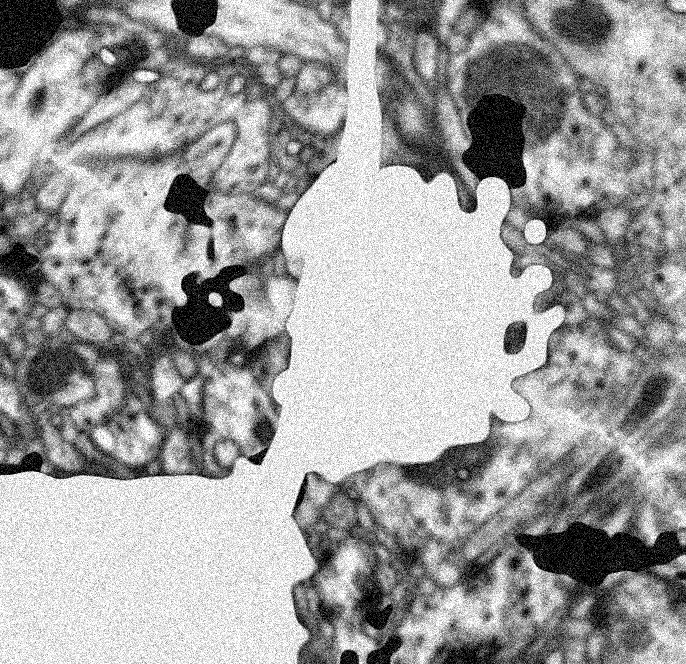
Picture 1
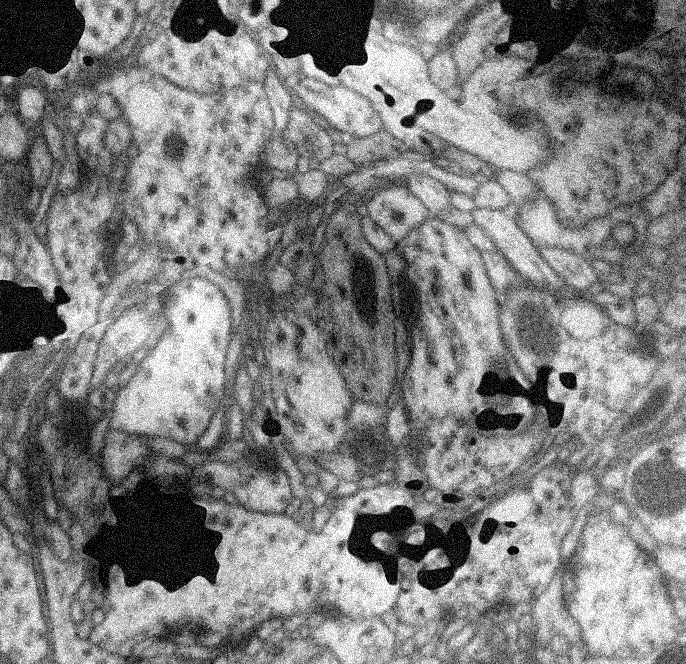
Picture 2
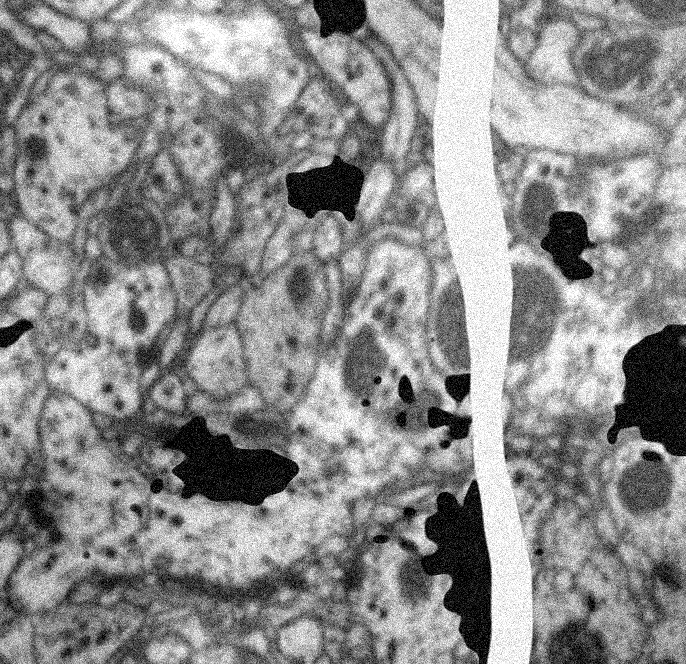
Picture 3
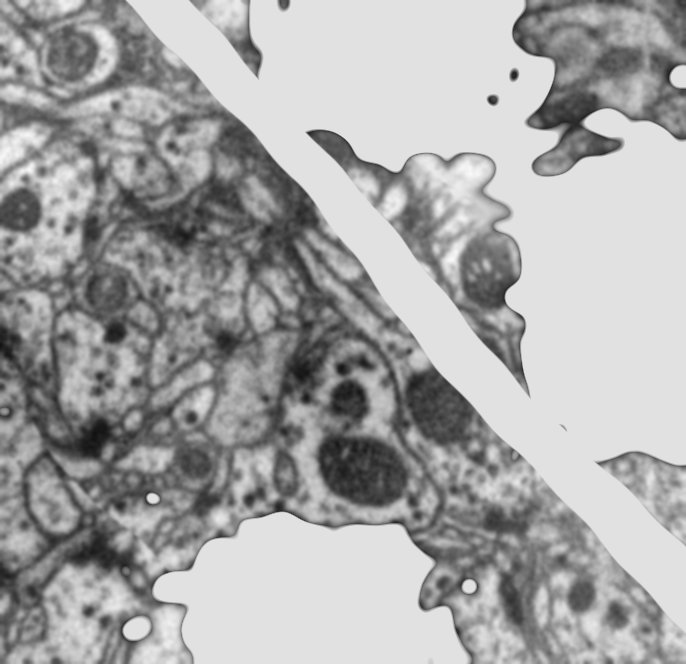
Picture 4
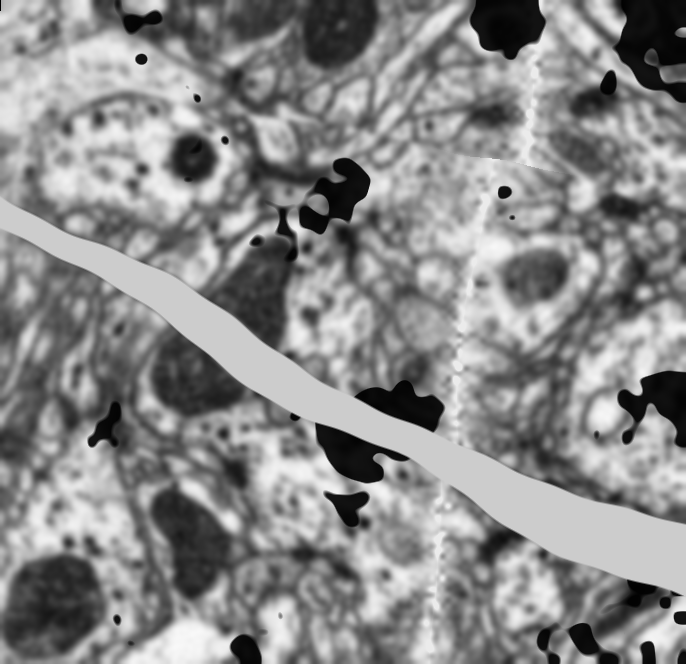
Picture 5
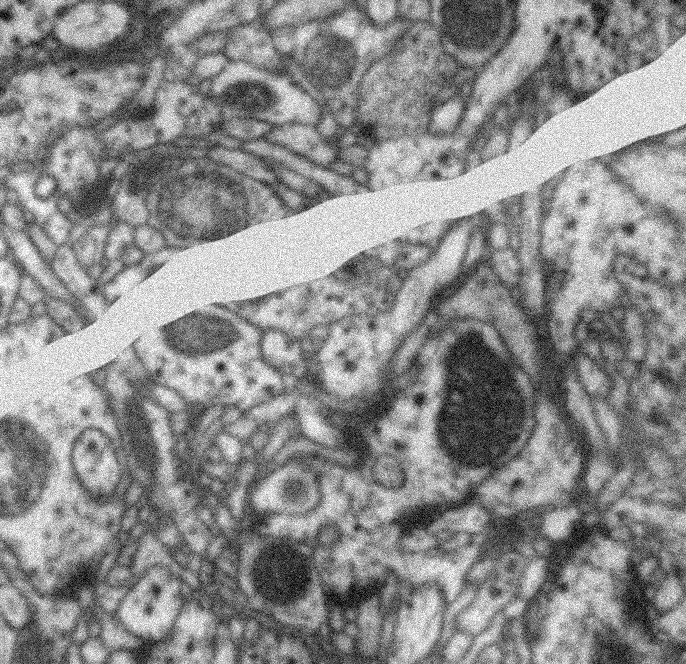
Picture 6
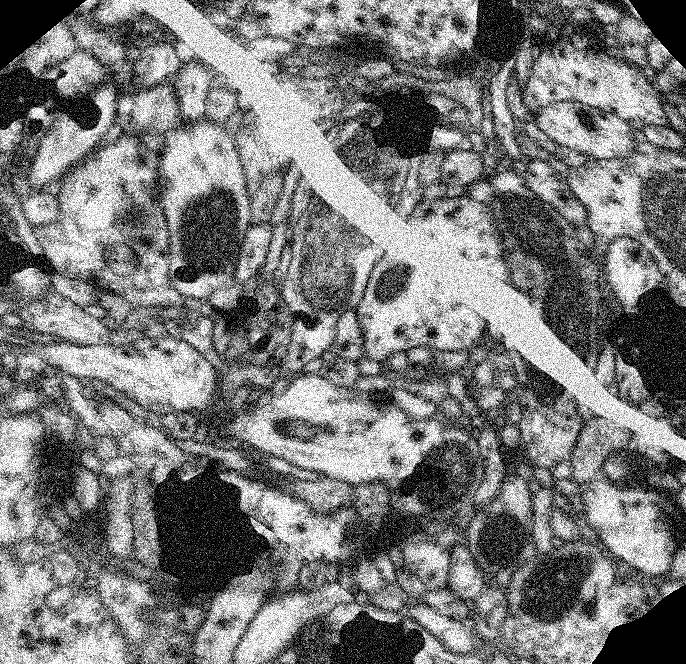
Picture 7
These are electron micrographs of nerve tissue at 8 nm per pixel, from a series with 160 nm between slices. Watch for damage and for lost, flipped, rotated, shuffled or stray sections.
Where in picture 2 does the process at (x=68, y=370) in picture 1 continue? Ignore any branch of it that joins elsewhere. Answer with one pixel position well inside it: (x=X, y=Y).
(x=132, y=330)

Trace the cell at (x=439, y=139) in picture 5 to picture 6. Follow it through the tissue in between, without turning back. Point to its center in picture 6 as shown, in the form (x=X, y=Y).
(x=237, y=159)

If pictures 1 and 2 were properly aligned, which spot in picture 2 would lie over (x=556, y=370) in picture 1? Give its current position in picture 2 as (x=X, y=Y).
(x=569, y=366)

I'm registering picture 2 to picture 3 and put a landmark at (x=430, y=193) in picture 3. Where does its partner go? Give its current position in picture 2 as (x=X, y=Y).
(x=463, y=197)

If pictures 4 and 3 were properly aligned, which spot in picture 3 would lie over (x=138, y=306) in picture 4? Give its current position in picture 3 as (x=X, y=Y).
(x=174, y=246)

